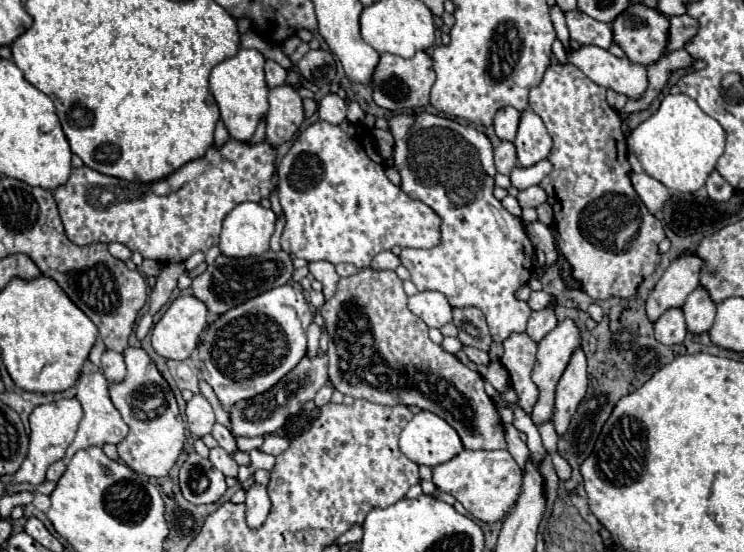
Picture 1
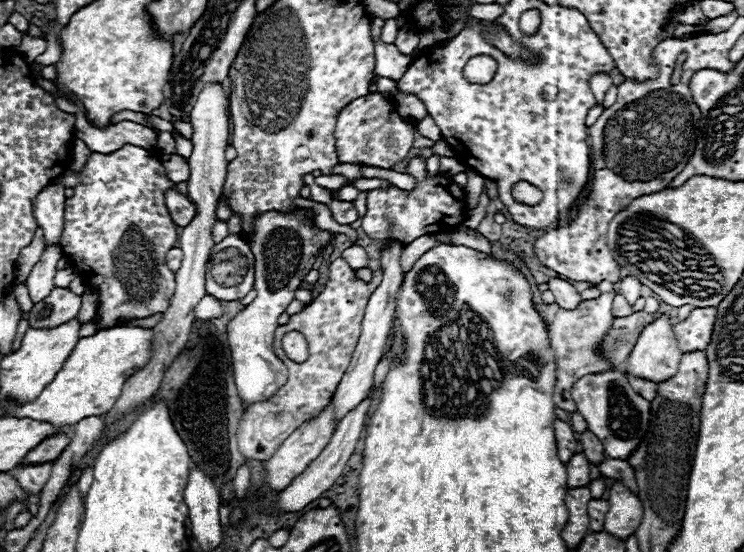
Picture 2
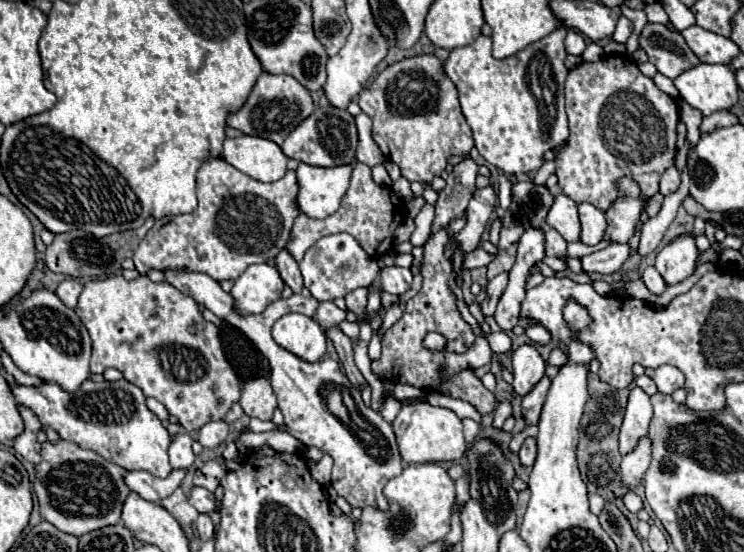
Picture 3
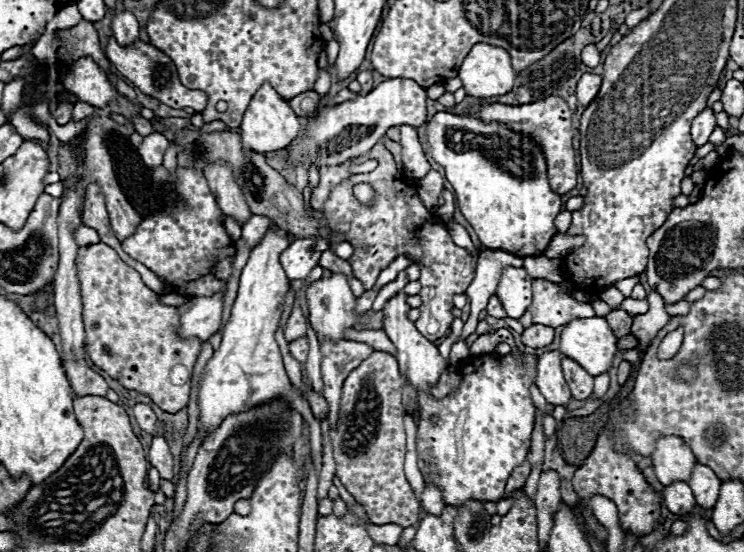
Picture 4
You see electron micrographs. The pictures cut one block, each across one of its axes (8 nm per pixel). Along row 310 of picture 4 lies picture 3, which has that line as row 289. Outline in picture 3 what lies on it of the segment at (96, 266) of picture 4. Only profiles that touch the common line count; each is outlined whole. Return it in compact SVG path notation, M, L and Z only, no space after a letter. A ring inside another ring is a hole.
M110 276L106 280L90 280L84 284L80 294L76 314L82 324L88 328L92 338L92 360L90 372L102 374L106 368L116 368L122 376L142 388L146 396L156 398L166 406L166 410L180 420L180 424L192 432L200 430L204 424L212 420L222 420L234 402L240 398L240 380L228 360L224 358L222 342L218 336L218 328L204 320L198 304L178 292L168 282L152 282L146 276L140 276L132 282L124 280L124 276Z

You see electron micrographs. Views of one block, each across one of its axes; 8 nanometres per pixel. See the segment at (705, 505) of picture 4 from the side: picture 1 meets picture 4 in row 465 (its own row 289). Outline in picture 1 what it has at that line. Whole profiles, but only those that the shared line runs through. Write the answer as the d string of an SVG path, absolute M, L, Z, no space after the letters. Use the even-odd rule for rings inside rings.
M696 288L684 302L682 306L684 318L686 318L686 328L690 334L702 334L708 332L714 324L716 316L716 304L710 300L708 292L702 288Z

